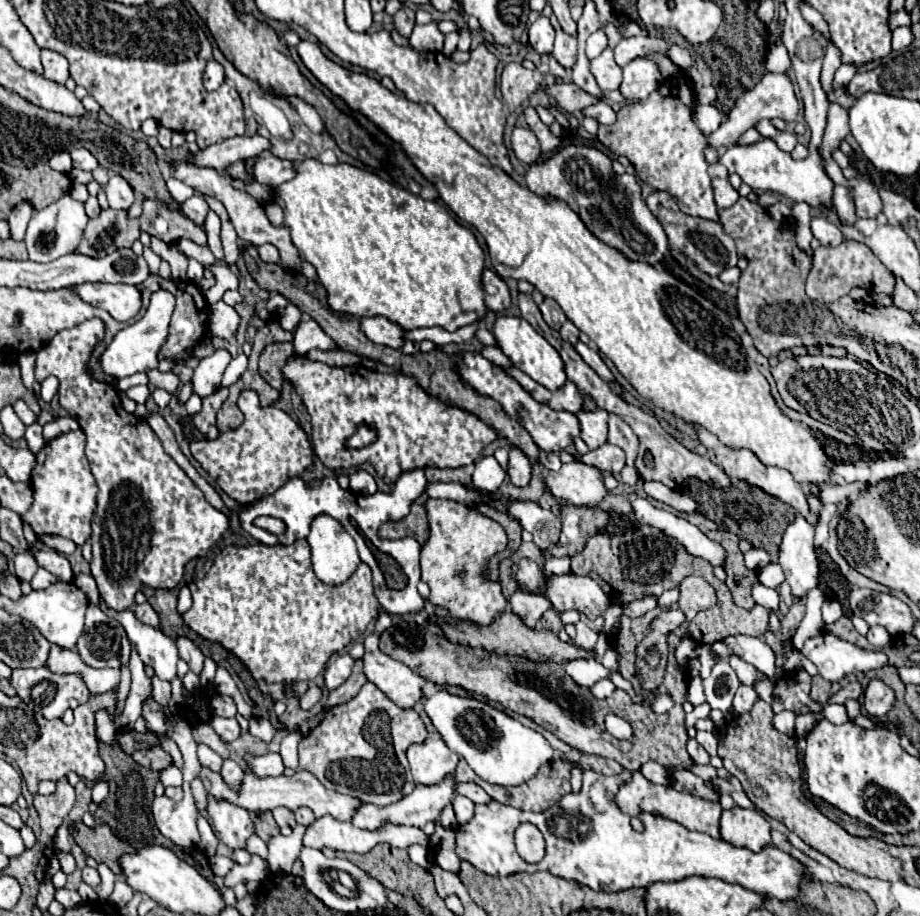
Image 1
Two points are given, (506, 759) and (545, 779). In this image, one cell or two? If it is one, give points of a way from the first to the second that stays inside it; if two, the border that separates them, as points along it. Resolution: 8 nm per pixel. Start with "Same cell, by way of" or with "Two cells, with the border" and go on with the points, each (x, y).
Two cells, with the border (461, 759), (464, 759), (468, 766), (482, 780), (498, 786), (516, 787), (533, 778), (538, 773), (538, 770), (557, 753)

